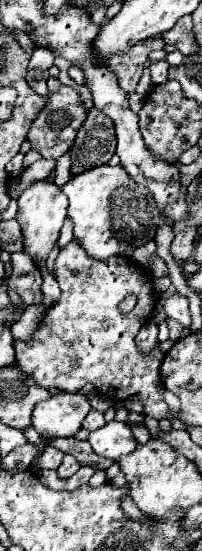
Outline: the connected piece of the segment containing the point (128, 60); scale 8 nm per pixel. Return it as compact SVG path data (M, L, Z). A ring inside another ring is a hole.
M149 38L147 42L139 42L139 46L133 46L127 54L111 54L111 58L107 58L109 68L119 76L119 86L127 94L135 92L135 86L145 68L147 54L151 50L163 48L163 44L165 42L161 38Z

